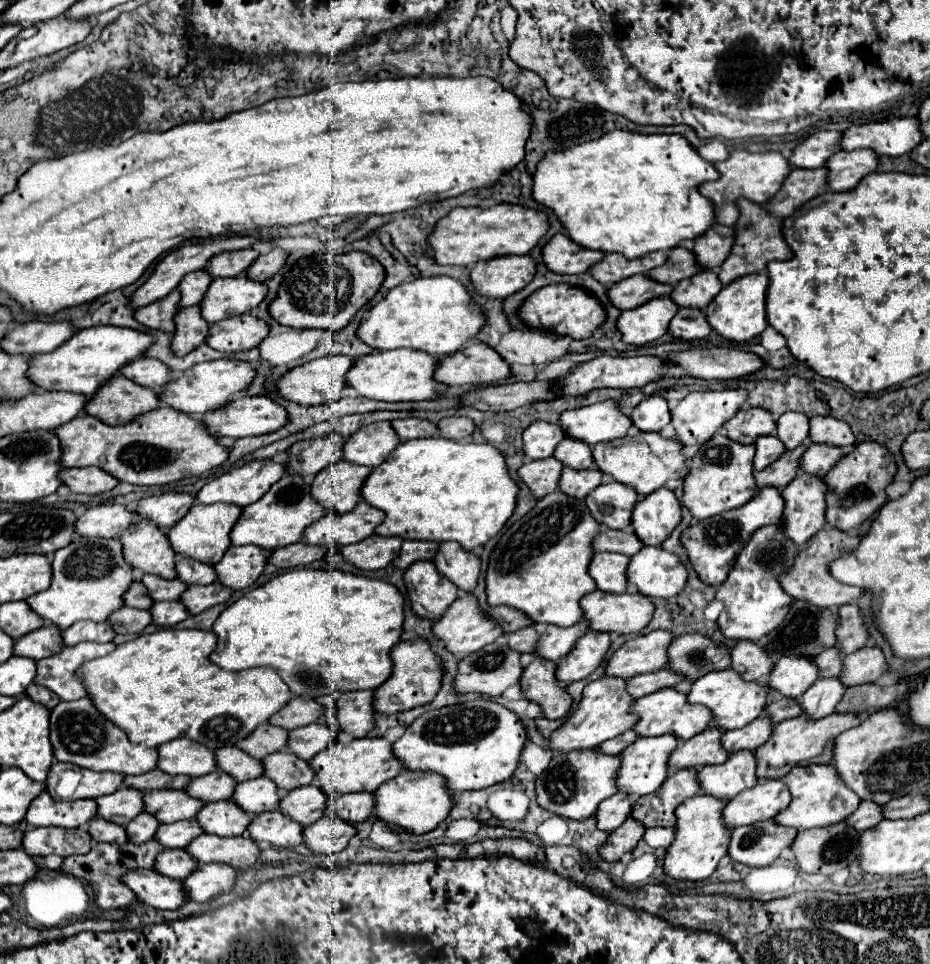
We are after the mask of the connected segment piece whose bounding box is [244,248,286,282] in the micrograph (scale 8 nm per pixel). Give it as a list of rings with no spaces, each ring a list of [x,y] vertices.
[[[274,248],[268,254],[258,256],[244,274],[246,274],[246,278],[250,278],[254,282],[266,282],[282,268],[284,260],[286,260],[286,252],[280,248]]]

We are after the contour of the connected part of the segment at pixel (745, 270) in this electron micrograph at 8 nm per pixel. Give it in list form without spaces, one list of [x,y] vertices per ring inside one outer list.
[[[746,198],[738,200],[738,210],[740,216],[736,220],[736,238],[734,238],[734,248],[730,250],[728,260],[724,260],[724,264],[720,266],[718,278],[722,280],[722,284],[730,284],[736,278],[754,274],[754,272],[764,272],[766,264],[772,260],[788,260],[792,258],[792,250],[788,248],[788,244],[782,238],[782,220],[770,216],[760,204],[754,204]]]

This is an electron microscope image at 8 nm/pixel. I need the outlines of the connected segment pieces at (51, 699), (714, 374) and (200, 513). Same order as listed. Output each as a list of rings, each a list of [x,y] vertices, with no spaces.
[[[30,684],[30,686],[26,688],[26,694],[28,694],[32,700],[44,704],[44,706],[50,708],[50,710],[60,702],[60,696],[58,696],[58,694],[54,694],[50,688],[40,686],[40,684]]]
[[[692,348],[686,352],[668,352],[666,360],[674,360],[674,366],[684,368],[688,376],[706,378],[706,380],[708,378],[740,378],[764,366],[756,354],[734,350],[734,348]]]
[[[194,504],[194,508],[174,528],[170,528],[168,540],[178,554],[214,566],[230,548],[230,530],[234,528],[234,520],[238,520],[238,512],[242,512],[242,508],[234,504]]]

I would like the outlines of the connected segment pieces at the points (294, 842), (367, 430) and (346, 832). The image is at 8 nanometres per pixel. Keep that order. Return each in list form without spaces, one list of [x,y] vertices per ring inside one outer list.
[[[278,810],[258,814],[248,826],[248,834],[256,842],[268,842],[280,848],[294,848],[302,844],[302,824],[282,816]]]
[[[374,422],[360,428],[346,440],[344,460],[376,468],[378,464],[382,464],[382,460],[386,460],[386,456],[390,456],[390,452],[394,452],[398,444],[400,438],[390,422]]]
[[[328,816],[304,828],[304,844],[318,854],[342,852],[352,836],[356,836],[354,824],[346,824],[342,820],[330,820]]]

